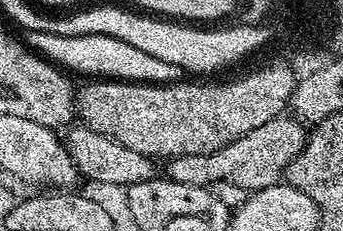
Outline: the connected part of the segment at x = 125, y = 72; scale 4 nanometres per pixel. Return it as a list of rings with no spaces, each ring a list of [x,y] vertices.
[[[27,30],[24,41],[35,53],[39,53],[49,62],[68,71],[84,75],[84,78],[97,78],[100,80],[123,82],[146,82],[150,85],[169,85],[183,79],[185,70],[179,65],[165,63],[132,44],[117,40],[112,36],[104,36],[102,33],[90,33],[88,36],[60,36],[48,32],[36,32]]]

